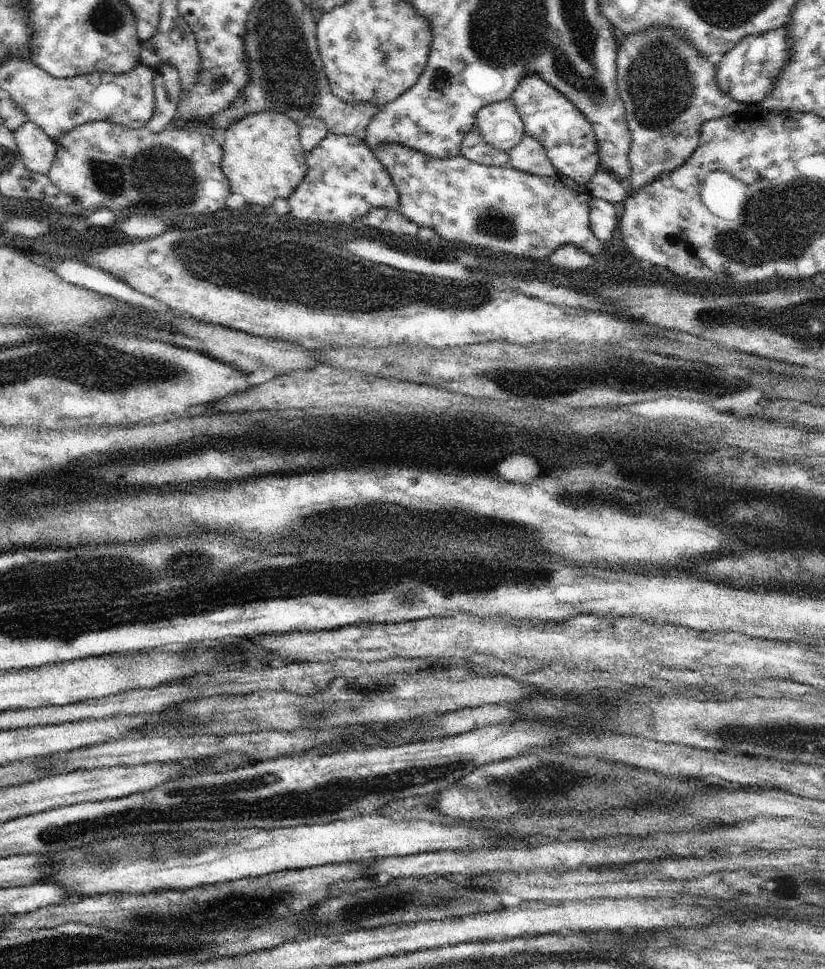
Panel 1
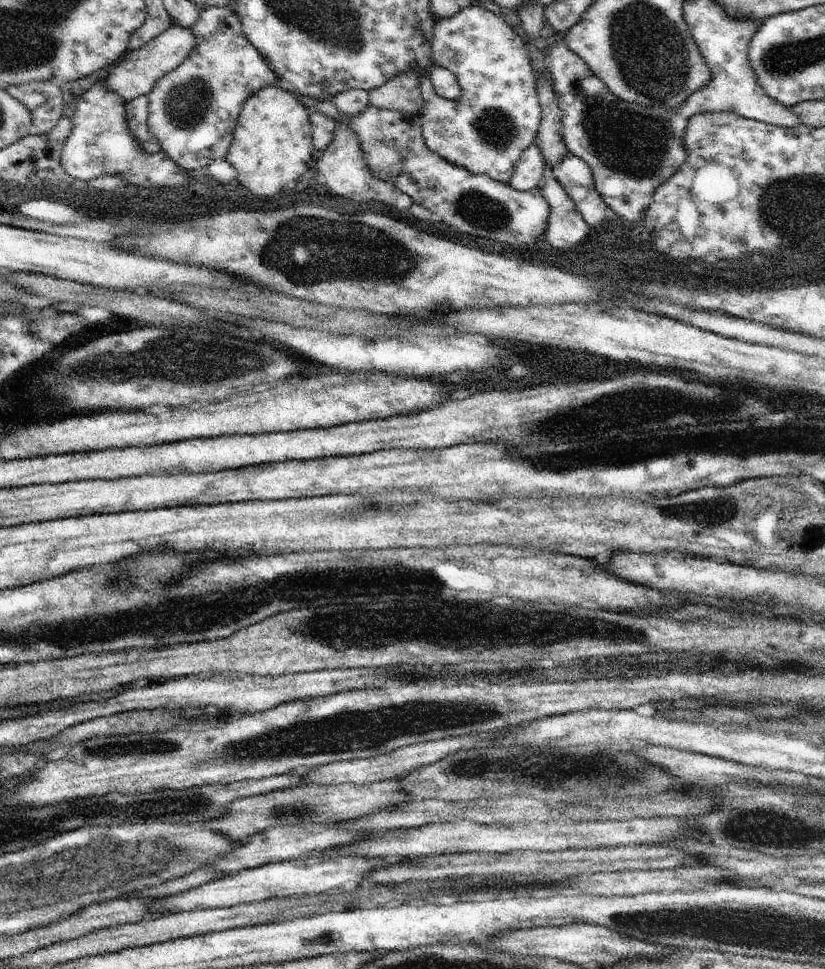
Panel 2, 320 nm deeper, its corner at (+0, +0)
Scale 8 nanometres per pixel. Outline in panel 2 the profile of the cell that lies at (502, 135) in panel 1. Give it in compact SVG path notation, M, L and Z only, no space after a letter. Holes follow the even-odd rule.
M472 4L452 18L436 21L432 39L433 61L455 74L462 93L454 100L441 97L425 75L420 78L424 101L419 110L419 121L426 146L451 165L469 170L472 174L487 175L493 181L510 186L522 152L536 142L541 110L537 91L537 74L532 69L527 41L522 39L508 19Z

